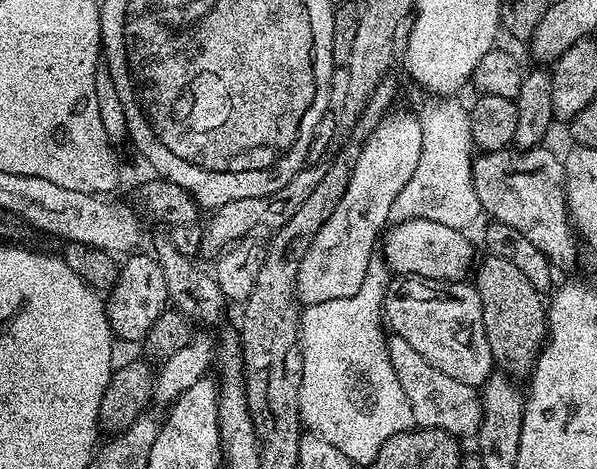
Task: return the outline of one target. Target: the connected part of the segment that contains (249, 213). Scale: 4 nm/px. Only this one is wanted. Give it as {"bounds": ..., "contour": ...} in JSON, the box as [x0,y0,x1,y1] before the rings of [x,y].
{"bounds":[199,163,325,259],"contour":[[[320,163],[305,164],[303,169],[296,172],[294,179],[290,179],[290,183],[286,183],[286,187],[280,189],[278,195],[234,199],[230,203],[220,206],[209,216],[212,218],[203,226],[203,237],[199,252],[201,254],[209,253],[212,259],[216,259],[229,247],[253,234],[250,232],[258,228],[259,225],[268,229],[267,231],[281,229],[286,223],[290,223],[291,217],[298,212],[298,207],[302,207],[303,201],[314,192],[314,186],[322,179],[324,170],[325,166]]]}

